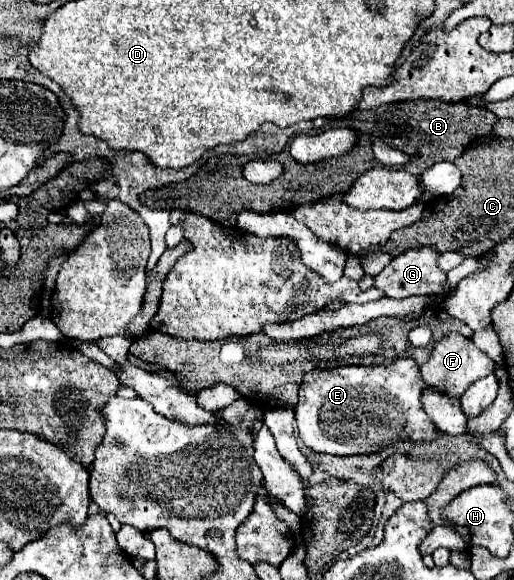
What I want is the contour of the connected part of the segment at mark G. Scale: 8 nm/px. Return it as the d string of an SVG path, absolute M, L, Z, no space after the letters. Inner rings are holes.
M429 247L409 249L393 257L391 263L379 275L375 275L373 285L393 299L403 299L411 295L445 295L445 273L441 273L441 269L437 267L437 257L439 253L431 251Z

